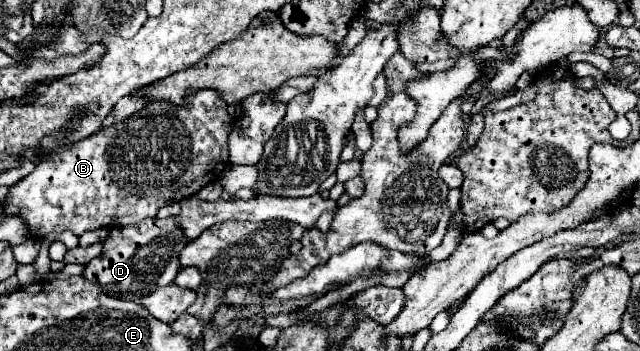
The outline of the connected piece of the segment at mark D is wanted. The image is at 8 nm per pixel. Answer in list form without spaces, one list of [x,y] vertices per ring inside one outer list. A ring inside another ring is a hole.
[[[146,219],[138,227],[118,227],[110,231],[110,237],[102,245],[102,255],[86,263],[82,277],[92,283],[100,283],[102,291],[110,297],[140,303],[142,297],[150,295],[154,287],[170,285],[180,269],[178,253],[188,241],[178,229],[176,219]]]

